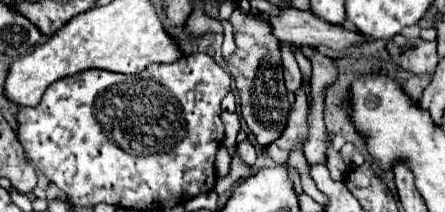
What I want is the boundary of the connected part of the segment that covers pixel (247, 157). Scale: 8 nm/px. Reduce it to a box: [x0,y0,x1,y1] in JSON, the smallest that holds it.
[238,140,256,166]

